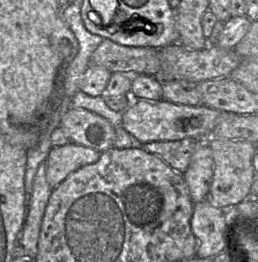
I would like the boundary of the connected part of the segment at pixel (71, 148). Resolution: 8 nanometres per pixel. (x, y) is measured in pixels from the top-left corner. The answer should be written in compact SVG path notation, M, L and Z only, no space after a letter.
M68 143L52 147L46 159L46 179L51 188L56 188L77 169L99 160L99 152L83 145Z

